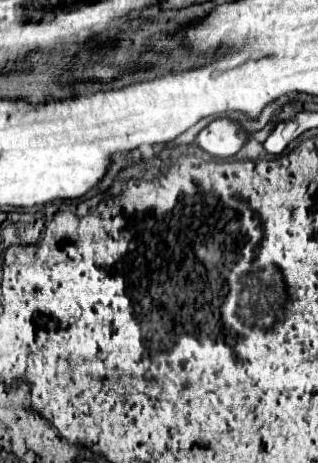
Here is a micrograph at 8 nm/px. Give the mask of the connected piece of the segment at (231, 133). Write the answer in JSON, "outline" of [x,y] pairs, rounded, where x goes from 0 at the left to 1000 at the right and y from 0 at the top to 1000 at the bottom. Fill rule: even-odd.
{"outline":[[[673,259],[616,294],[610,311],[660,337],[717,341],[774,307],[774,294],[755,294],[755,285],[761,276],[723,259]]]}

